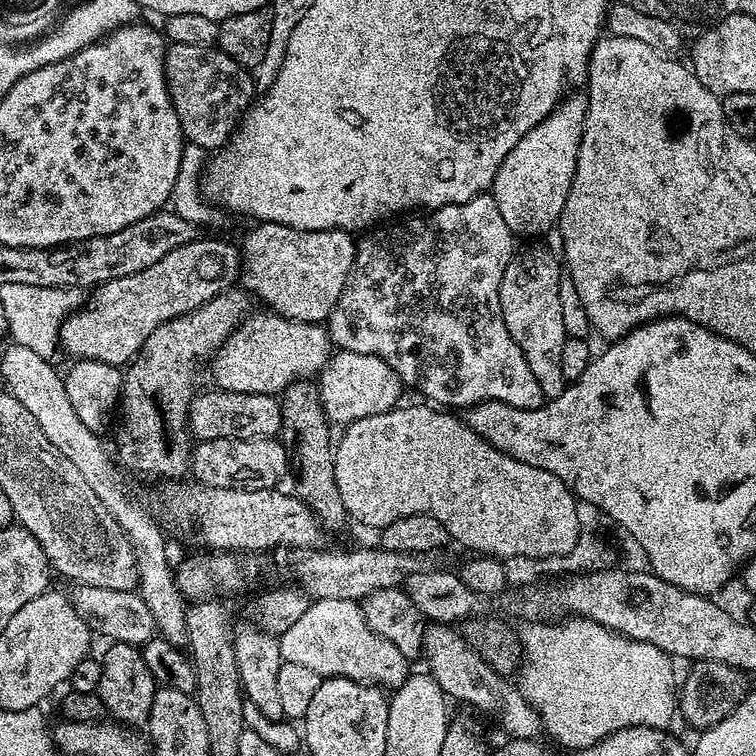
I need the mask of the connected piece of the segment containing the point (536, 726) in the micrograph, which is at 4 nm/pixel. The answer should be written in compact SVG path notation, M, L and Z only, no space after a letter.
M429 623L424 629L423 659L428 659L427 671L442 686L444 695L453 701L473 704L482 712L493 716L500 723L505 737L513 740L535 740L541 735L540 716L526 702L519 687L509 677L495 672L464 640L455 627Z

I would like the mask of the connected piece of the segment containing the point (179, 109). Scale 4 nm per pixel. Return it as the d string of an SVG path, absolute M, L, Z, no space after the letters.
M171 43L164 53L164 81L185 141L210 151L228 143L240 113L253 103L256 91L251 71L234 62L218 46Z

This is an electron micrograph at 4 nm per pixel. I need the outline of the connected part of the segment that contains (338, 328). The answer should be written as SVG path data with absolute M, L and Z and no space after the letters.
M491 194L475 196L470 198L470 202L434 208L423 214L408 214L395 222L388 222L383 226L376 226L365 231L356 240L354 266L350 270L348 281L334 306L334 310L327 318L328 337L337 349L382 358L398 374L401 385L408 387L409 384L410 387L417 388L425 396L421 396L425 401L436 406L443 406L448 410L460 410L456 408L467 410L473 404L481 404L487 400L497 400L515 408L540 407L545 403L542 386L538 386L538 381L534 379L534 373L530 370L530 366L526 366L526 358L522 358L522 350L518 350L518 342L514 342L514 338L510 338L510 330L506 330L506 322L502 322L502 306L498 298L498 290L502 286L504 268L510 262L514 251L512 241L514 241L513 232L506 226L501 214L499 214Z

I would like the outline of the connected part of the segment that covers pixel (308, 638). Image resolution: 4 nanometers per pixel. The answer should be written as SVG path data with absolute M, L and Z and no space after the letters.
M326 598L312 600L306 614L283 632L280 637L280 658L283 663L294 666L306 666L322 678L345 676L359 684L371 684L385 690L395 690L402 686L410 675L409 657L386 642L366 625L361 605L354 600Z

